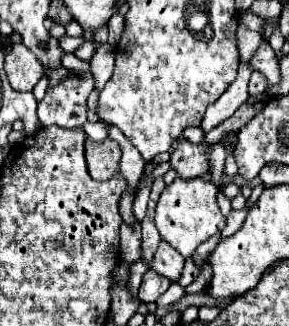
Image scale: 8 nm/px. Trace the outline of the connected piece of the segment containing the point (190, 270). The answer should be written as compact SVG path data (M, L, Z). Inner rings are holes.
M188 257L186 259L186 265L184 265L184 271L182 271L182 277L178 279L178 283L186 287L186 285L190 285L198 277L198 273L200 273L200 269L198 269L196 261L192 257Z

